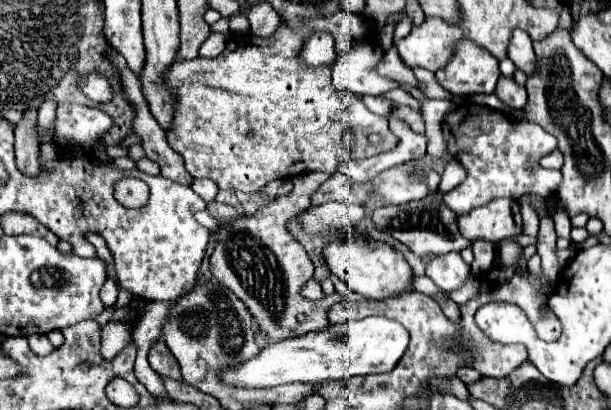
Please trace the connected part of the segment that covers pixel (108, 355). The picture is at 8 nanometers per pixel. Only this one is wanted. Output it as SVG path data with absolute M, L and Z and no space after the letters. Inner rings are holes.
M109 321L103 327L101 339L103 339L103 347L101 347L103 357L105 359L113 359L127 343L131 343L131 331L125 325L121 325L121 323Z

